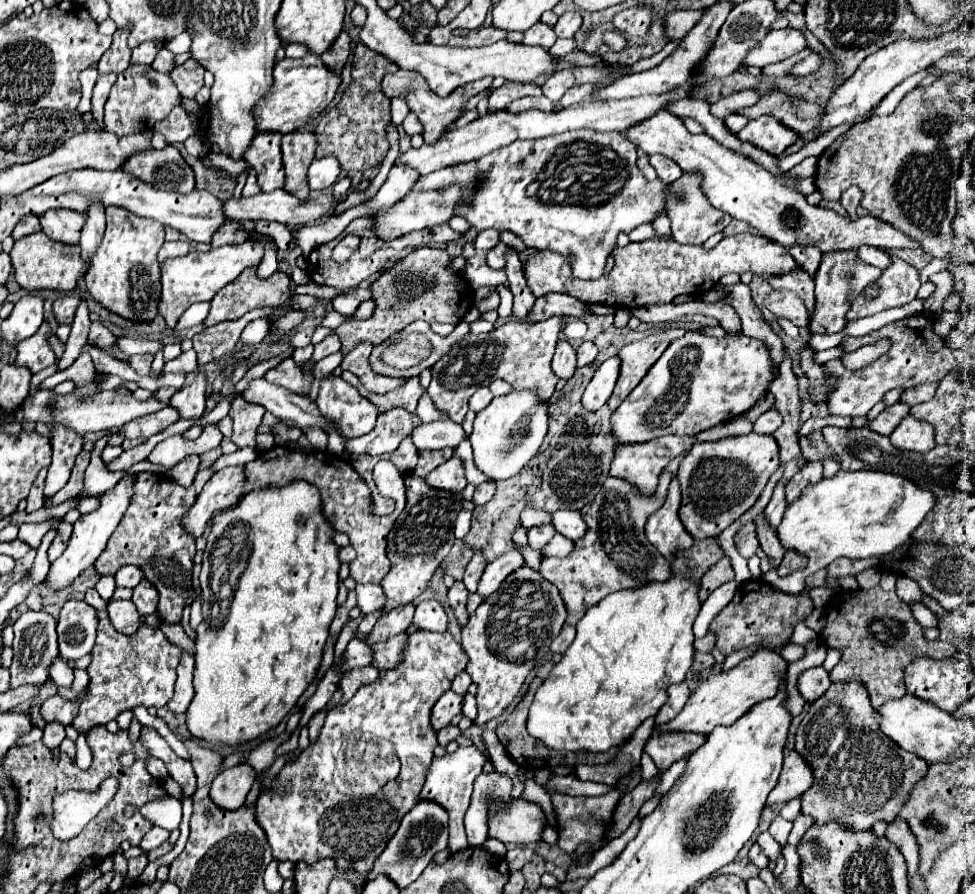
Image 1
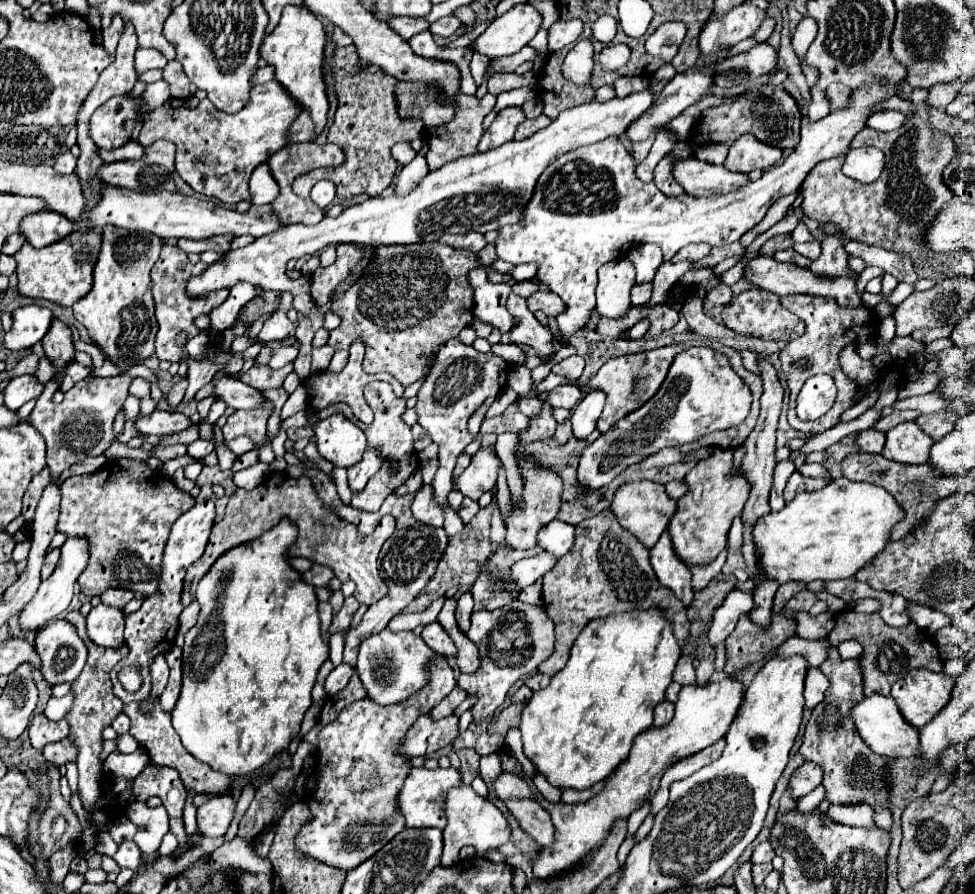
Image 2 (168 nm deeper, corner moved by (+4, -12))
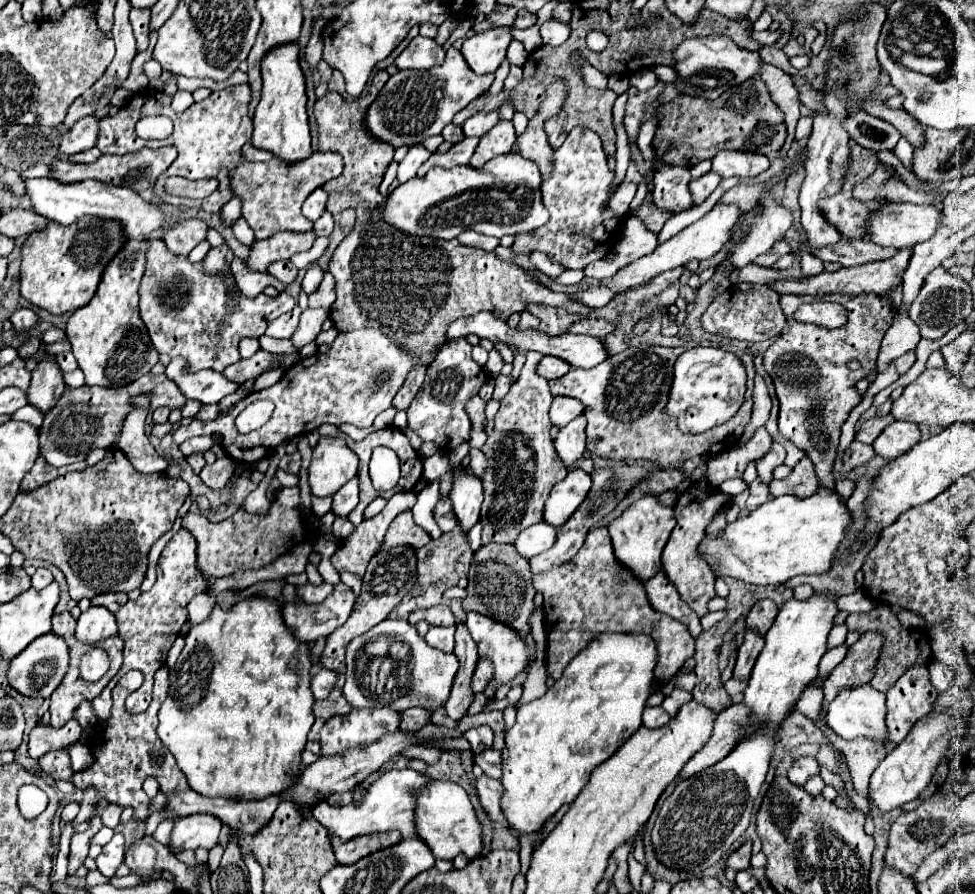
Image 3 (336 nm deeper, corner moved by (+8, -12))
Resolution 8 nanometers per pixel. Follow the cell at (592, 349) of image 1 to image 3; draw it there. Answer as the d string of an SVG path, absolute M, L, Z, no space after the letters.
M545 356L545 358L539 362L539 366L537 366L537 374L541 374L541 376L547 378L547 380L561 378L561 376L565 376L569 370L571 370L569 362L559 360L559 358L553 358L553 356Z

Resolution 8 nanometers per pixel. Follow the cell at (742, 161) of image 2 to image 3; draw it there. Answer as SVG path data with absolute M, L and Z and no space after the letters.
M721 150L713 158L713 172L721 174L723 178L741 176L753 178L769 168L769 158L761 154L745 154L741 150Z

